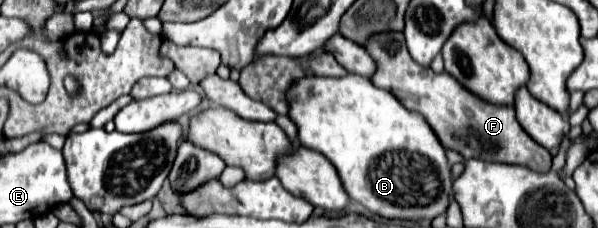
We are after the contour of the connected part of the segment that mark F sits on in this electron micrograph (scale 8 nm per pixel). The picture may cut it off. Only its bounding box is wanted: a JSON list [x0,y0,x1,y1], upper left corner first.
[369,32,551,172]

